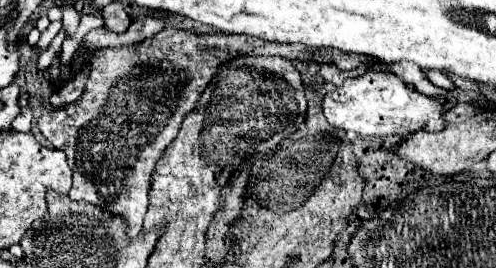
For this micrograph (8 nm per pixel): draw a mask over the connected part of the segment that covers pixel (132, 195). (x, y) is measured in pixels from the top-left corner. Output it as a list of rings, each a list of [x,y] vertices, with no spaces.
[[[163,29],[163,33],[157,33],[147,41],[121,49],[101,49],[91,53],[79,47],[73,61],[73,73],[83,67],[83,61],[87,61],[87,67],[91,69],[87,87],[79,101],[65,105],[53,113],[45,113],[39,119],[39,129],[55,149],[65,151],[67,155],[69,167],[73,171],[73,187],[69,191],[69,197],[83,199],[91,205],[97,205],[99,209],[107,209],[113,215],[121,215],[127,223],[127,237],[133,239],[139,235],[143,217],[149,207],[151,173],[159,161],[159,155],[163,155],[167,145],[171,145],[171,141],[177,137],[183,117],[191,113],[191,109],[195,109],[201,91],[211,83],[223,63],[231,61],[237,55],[277,55],[295,63],[323,65],[331,63],[331,53],[333,51],[329,49],[309,51],[303,45],[265,43],[249,35],[197,35],[177,29]]]

